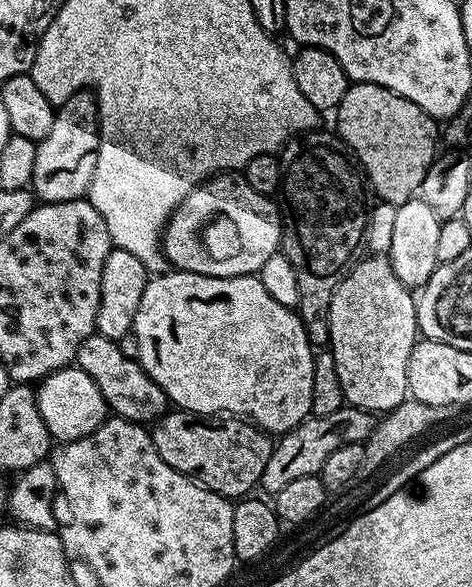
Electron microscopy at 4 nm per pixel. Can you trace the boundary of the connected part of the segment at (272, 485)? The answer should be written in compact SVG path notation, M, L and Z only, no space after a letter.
M344 405L339 412L331 412L331 416L312 416L300 422L293 430L280 435L276 439L271 460L267 460L267 468L263 468L263 476L259 483L266 495L274 496L281 488L303 476L320 475L323 464L327 464L327 456L335 452L335 448L343 448L343 444L365 443L371 436L375 418L370 411L357 410L351 405Z

